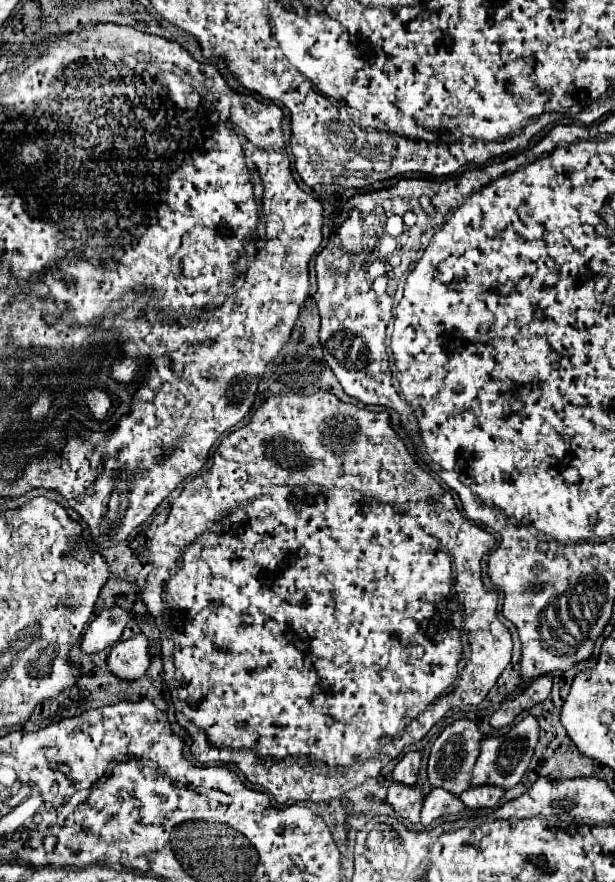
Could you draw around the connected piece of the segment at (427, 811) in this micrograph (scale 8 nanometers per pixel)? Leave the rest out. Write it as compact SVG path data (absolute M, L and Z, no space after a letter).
M431 789L431 793L423 801L421 809L421 825L429 825L439 817L445 815L457 815L463 811L461 799L455 799L455 795L447 795L443 789Z

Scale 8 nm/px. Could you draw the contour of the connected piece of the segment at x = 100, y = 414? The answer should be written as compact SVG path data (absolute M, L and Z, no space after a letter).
M89 389L85 395L83 395L83 403L87 405L87 409L91 411L91 415L101 421L105 419L109 407L111 407L111 397L109 393L105 393L103 389Z

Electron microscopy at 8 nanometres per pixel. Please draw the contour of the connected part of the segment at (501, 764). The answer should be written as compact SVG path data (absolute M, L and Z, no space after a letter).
M527 715L525 719L521 719L507 737L491 737L491 739L483 739L481 743L481 753L477 757L477 763L473 767L473 779L469 787L479 787L479 785L491 785L491 787L501 787L501 789L511 789L515 787L525 769L529 767L529 761L533 757L533 749L537 745L539 739L539 725L537 719Z

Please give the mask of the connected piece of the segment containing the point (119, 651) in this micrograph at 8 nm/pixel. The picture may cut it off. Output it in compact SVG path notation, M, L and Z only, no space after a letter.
M137 633L127 641L119 641L107 655L109 671L123 681L137 681L149 669L147 637Z

